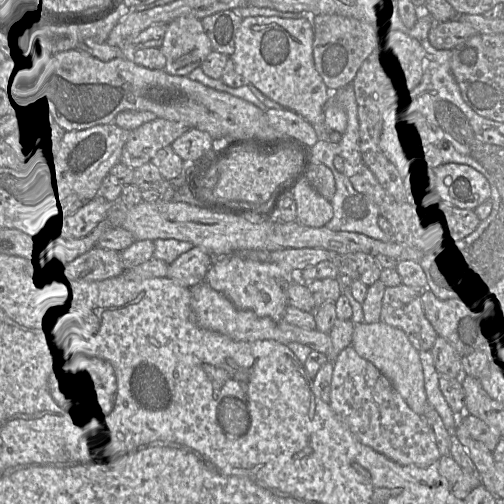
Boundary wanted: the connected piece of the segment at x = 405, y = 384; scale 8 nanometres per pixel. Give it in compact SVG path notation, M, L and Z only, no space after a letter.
M381 321L355 324L351 345L360 357L371 362L390 380L395 390L415 413L420 416L425 413L428 400L419 351L411 344L401 329Z

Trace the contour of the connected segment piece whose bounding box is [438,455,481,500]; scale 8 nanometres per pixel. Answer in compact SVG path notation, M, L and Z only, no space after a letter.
M451 455L441 456L438 471L447 482L452 494L463 500L469 492L481 484L478 474L469 474L463 470Z

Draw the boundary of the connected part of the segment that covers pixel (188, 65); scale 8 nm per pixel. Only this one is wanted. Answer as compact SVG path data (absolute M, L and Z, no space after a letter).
M193 16L178 17L168 23L161 44L166 57L164 70L188 76L202 64L212 49L201 19Z

